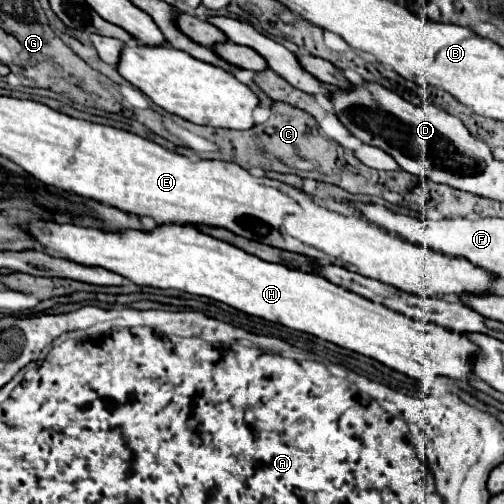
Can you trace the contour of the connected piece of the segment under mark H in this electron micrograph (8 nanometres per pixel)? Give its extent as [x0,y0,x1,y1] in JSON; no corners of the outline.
[28,221,480,381]

